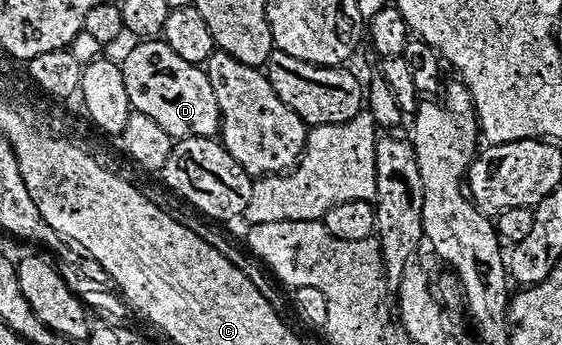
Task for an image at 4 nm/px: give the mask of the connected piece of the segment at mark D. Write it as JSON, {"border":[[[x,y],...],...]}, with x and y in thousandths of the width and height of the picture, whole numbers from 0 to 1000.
{"border":[[[249,116],[214,180],[224,278],[244,330],[267,336],[308,406],[322,400],[384,400],[391,383],[388,290],[374,255],[370,206],[361,188],[324,174],[310,139],[288,116]]]}

